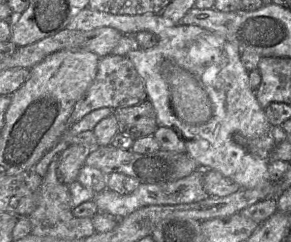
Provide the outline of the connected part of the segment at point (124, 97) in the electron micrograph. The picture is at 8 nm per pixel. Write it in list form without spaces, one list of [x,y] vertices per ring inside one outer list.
[[[110,53],[100,57],[95,79],[86,92],[76,102],[69,117],[69,127],[77,123],[81,118],[93,110],[103,107],[117,109],[119,107],[135,106],[146,99],[144,81],[138,74],[131,60],[127,56]]]

